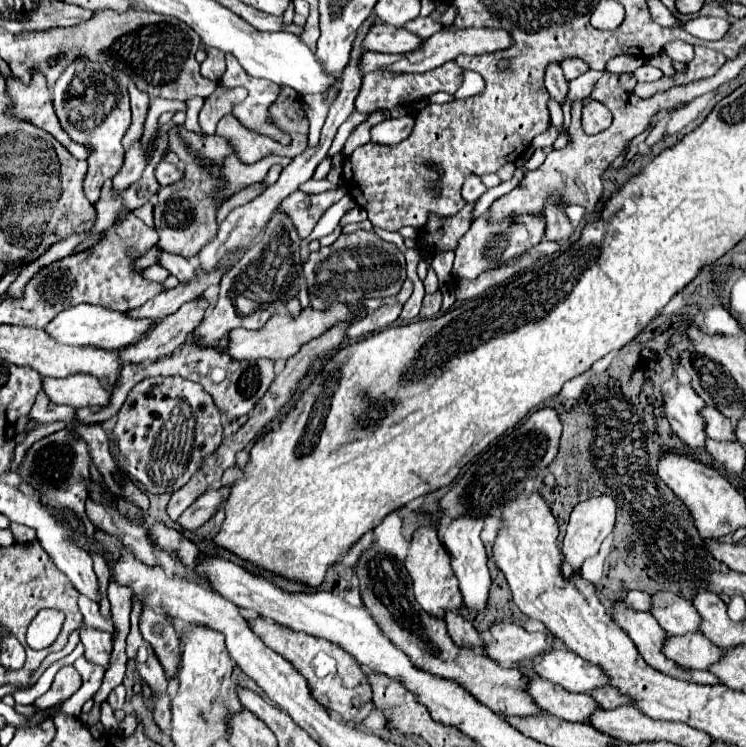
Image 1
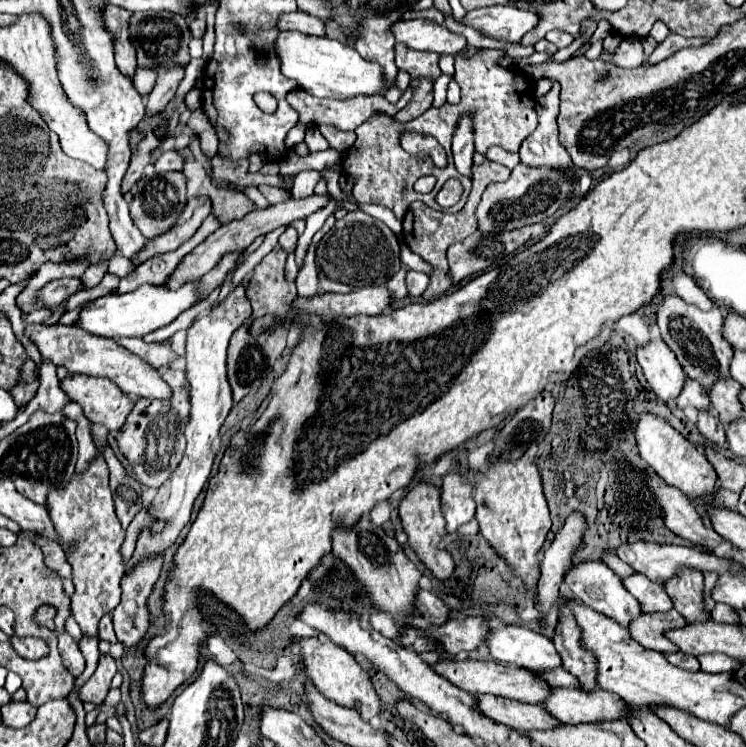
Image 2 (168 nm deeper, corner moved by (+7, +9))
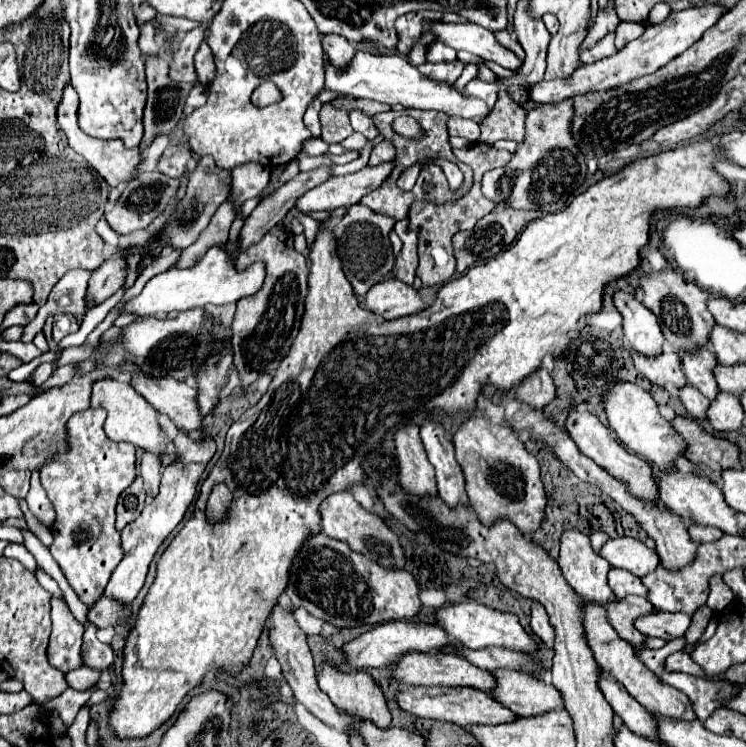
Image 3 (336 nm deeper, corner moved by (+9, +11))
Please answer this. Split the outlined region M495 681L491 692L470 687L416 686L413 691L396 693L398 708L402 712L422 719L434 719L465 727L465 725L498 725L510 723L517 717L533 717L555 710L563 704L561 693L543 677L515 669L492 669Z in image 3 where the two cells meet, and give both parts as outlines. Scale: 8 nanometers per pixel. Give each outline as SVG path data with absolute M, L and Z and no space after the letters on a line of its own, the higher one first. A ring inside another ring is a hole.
M492 669L495 681L490 696L517 717L533 717L563 704L561 693L543 677L515 669Z
M416 686L413 691L400 690L396 693L398 708L402 712L410 713L412 716L422 719L434 719L465 727L465 725L482 724L498 725L510 723L517 716L501 703L493 700L490 692L472 689L470 687L448 687L448 686Z

